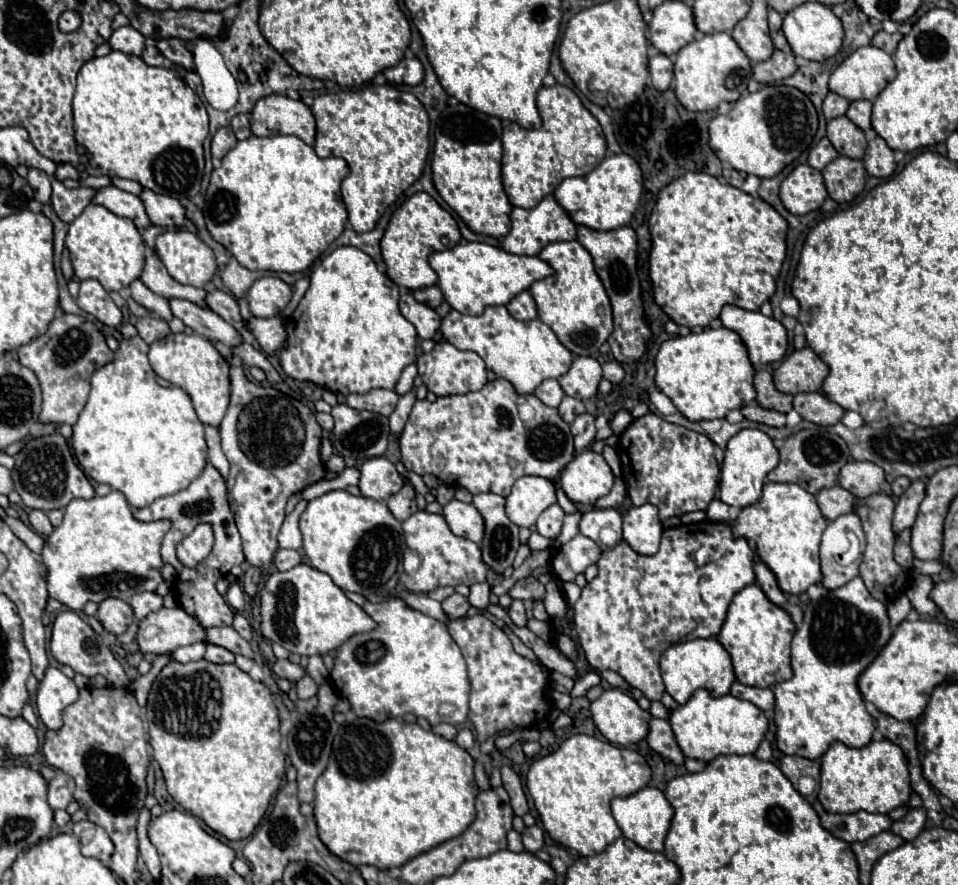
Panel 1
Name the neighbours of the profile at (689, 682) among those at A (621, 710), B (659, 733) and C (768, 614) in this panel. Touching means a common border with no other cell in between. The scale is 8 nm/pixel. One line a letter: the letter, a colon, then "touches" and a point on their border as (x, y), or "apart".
A: apart
B: apart
C: touches (729, 656)

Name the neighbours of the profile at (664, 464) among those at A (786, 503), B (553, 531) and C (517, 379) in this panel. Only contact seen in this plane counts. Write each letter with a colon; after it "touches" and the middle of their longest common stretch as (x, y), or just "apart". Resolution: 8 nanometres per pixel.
A: apart
B: apart
C: apart

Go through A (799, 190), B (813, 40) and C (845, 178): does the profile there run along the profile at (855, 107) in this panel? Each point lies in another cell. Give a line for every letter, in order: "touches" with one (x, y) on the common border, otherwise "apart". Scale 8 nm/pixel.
A: apart
B: apart
C: apart

